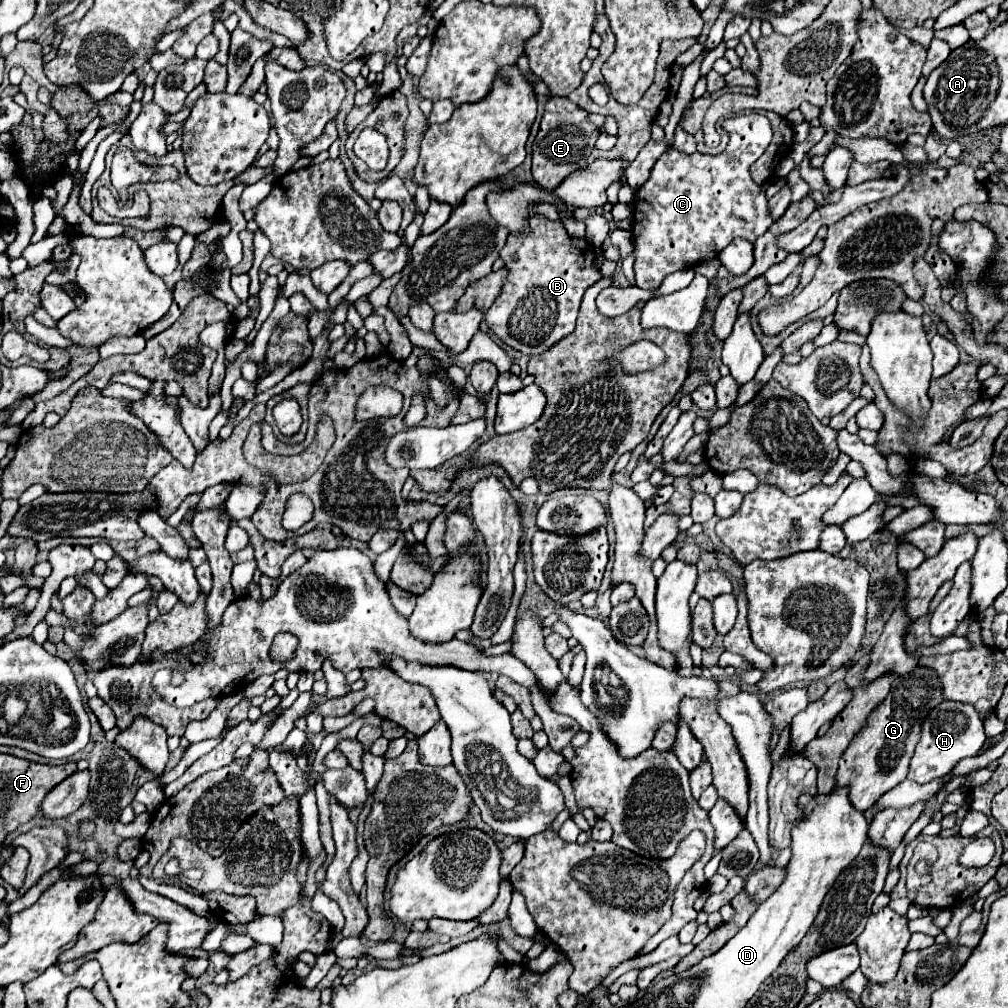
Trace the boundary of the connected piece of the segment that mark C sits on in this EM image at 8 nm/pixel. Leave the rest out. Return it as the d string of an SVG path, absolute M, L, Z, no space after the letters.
M749 113L739 115L725 121L725 129L729 131L729 145L719 155L707 153L683 153L675 147L667 149L655 163L651 177L635 191L635 225L633 225L633 241L635 241L635 279L637 287L641 289L655 289L661 285L665 275L691 269L697 261L713 259L727 247L735 237L755 241L759 235L771 227L773 219L767 215L767 197L761 185L757 185L751 175L749 167L765 153L767 145L771 143L771 125L765 115Z

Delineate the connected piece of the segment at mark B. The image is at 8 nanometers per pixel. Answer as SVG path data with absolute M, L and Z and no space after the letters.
M535 215L531 227L531 235L511 235L501 249L509 277L503 293L485 313L485 321L505 345L525 355L539 355L575 329L583 293L601 279L601 273L595 269L595 249L583 247L585 243L573 239L561 223Z

